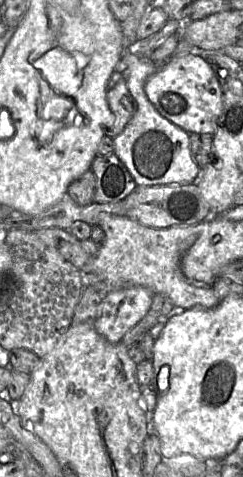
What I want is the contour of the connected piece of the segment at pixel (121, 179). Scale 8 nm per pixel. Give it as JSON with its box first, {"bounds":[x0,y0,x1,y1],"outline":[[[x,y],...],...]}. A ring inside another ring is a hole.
{"bounds":[91,152,137,203],"outline":[[[114,152],[97,154],[91,170],[95,176],[94,201],[97,203],[121,201],[137,187],[132,175]]]}

